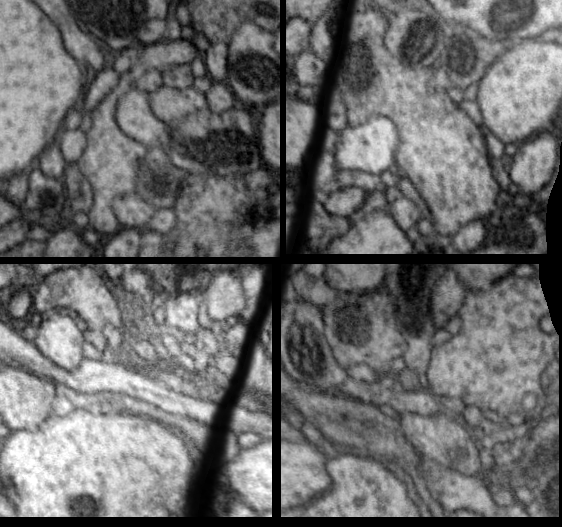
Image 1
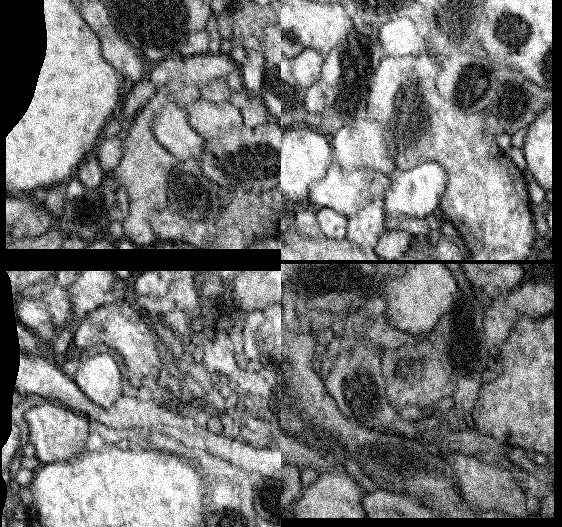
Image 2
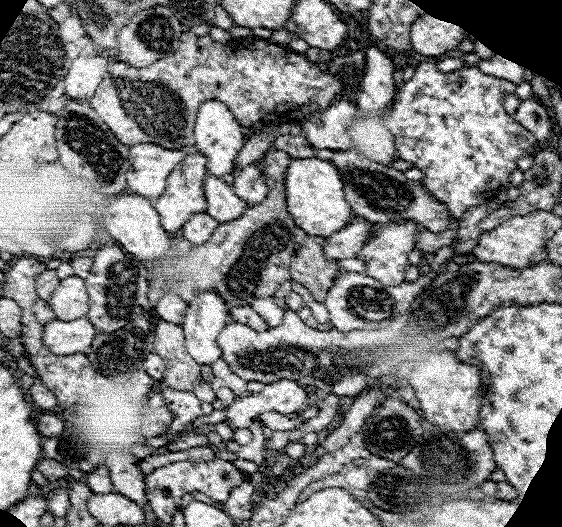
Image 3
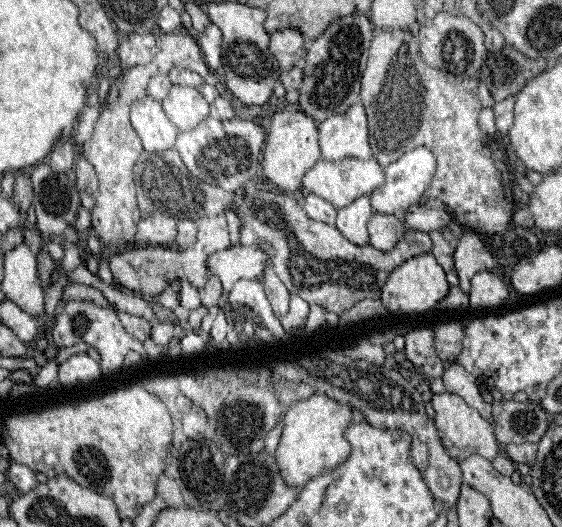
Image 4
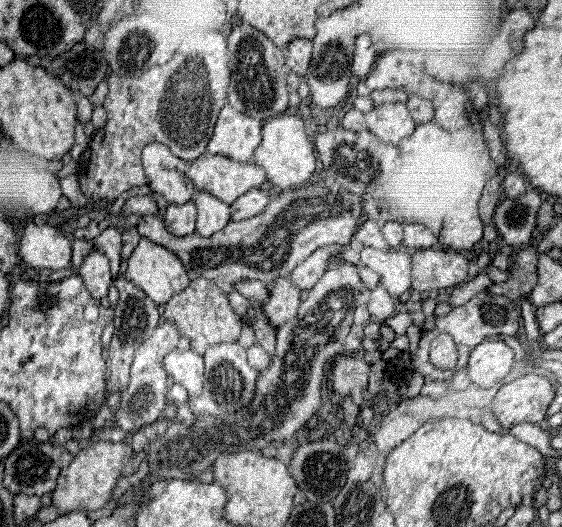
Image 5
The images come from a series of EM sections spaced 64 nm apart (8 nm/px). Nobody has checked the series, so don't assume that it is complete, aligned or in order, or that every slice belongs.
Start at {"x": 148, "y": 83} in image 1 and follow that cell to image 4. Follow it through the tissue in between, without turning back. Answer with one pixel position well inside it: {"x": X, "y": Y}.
{"x": 158, "y": 89}

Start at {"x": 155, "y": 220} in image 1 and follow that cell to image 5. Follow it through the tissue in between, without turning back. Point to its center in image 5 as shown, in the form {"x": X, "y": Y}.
{"x": 391, "y": 233}

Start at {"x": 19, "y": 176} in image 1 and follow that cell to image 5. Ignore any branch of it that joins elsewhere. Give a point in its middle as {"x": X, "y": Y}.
{"x": 545, "y": 214}

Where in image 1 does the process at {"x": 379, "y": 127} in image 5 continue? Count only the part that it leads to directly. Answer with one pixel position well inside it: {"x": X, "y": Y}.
{"x": 169, "y": 104}

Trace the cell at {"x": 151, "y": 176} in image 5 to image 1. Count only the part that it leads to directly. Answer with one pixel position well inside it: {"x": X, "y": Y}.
{"x": 370, "y": 147}

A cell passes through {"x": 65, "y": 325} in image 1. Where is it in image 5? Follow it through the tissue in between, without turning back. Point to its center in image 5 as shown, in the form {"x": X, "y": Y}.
{"x": 490, "y": 360}

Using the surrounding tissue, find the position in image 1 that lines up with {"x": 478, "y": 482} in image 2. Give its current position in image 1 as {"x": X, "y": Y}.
{"x": 436, "y": 443}

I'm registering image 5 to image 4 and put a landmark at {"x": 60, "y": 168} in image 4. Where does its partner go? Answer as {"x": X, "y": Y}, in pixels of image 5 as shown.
{"x": 513, "y": 191}

